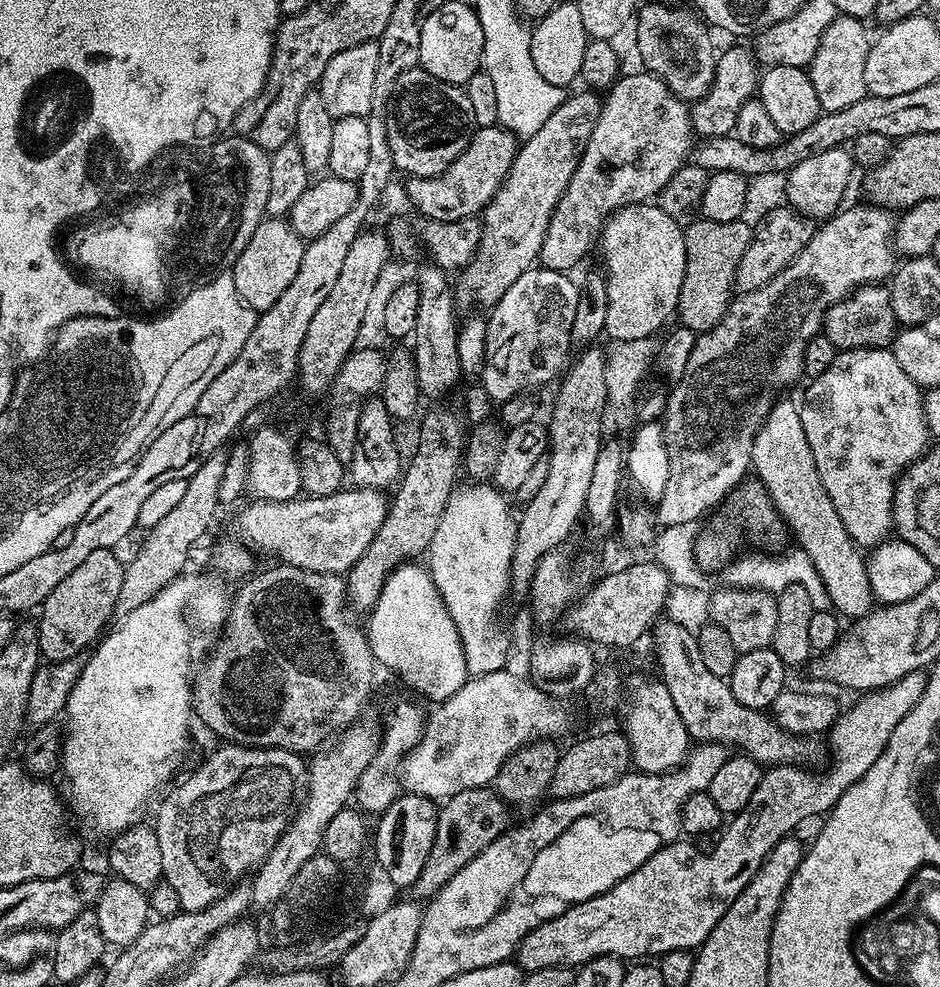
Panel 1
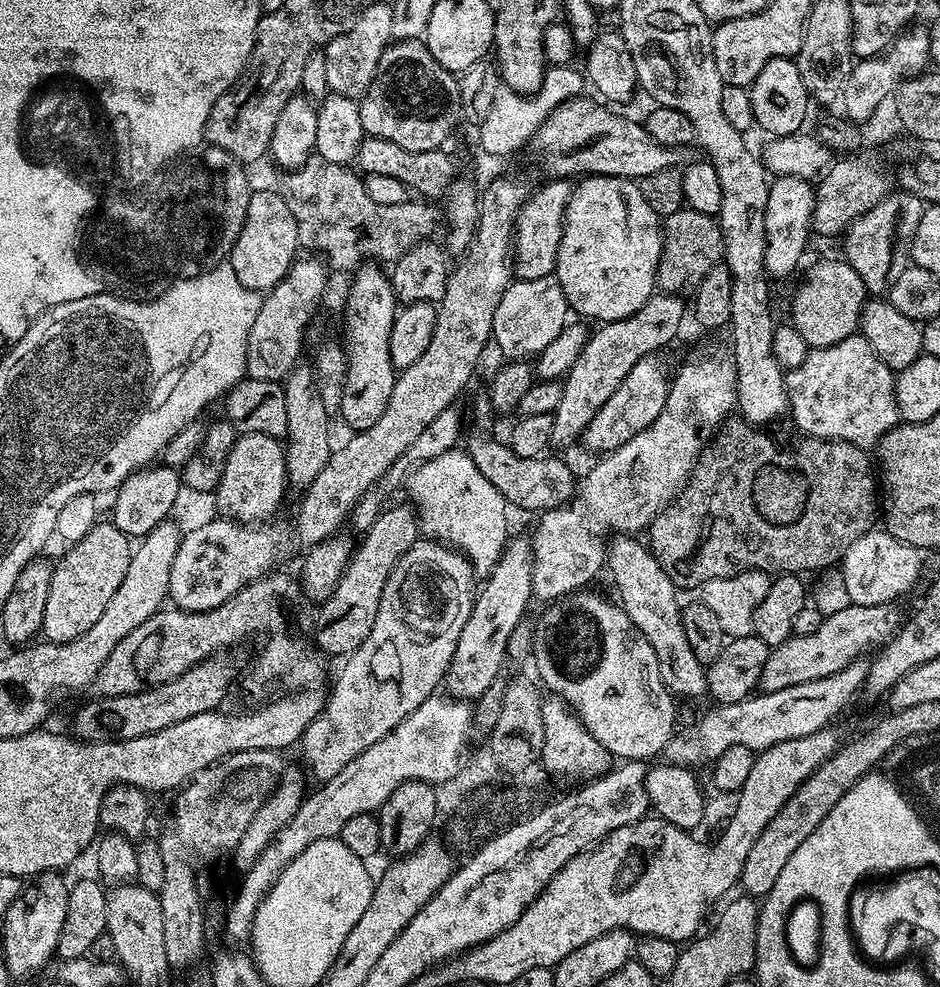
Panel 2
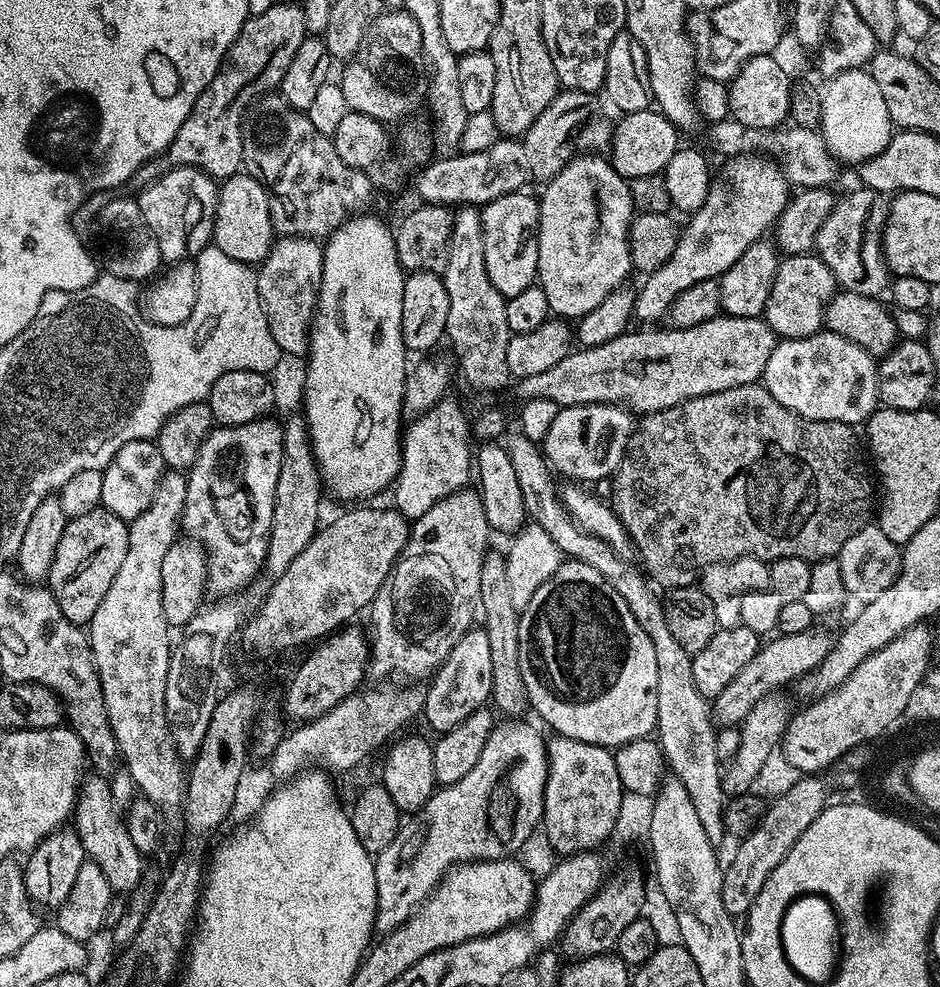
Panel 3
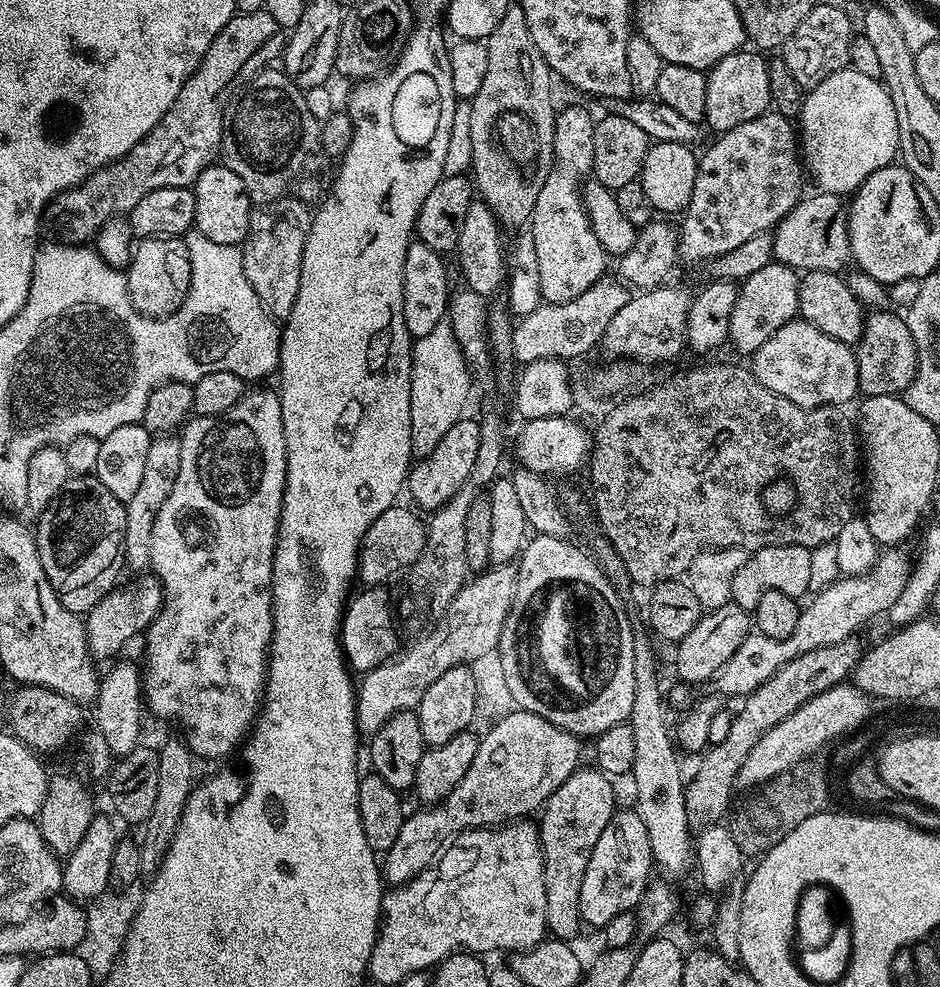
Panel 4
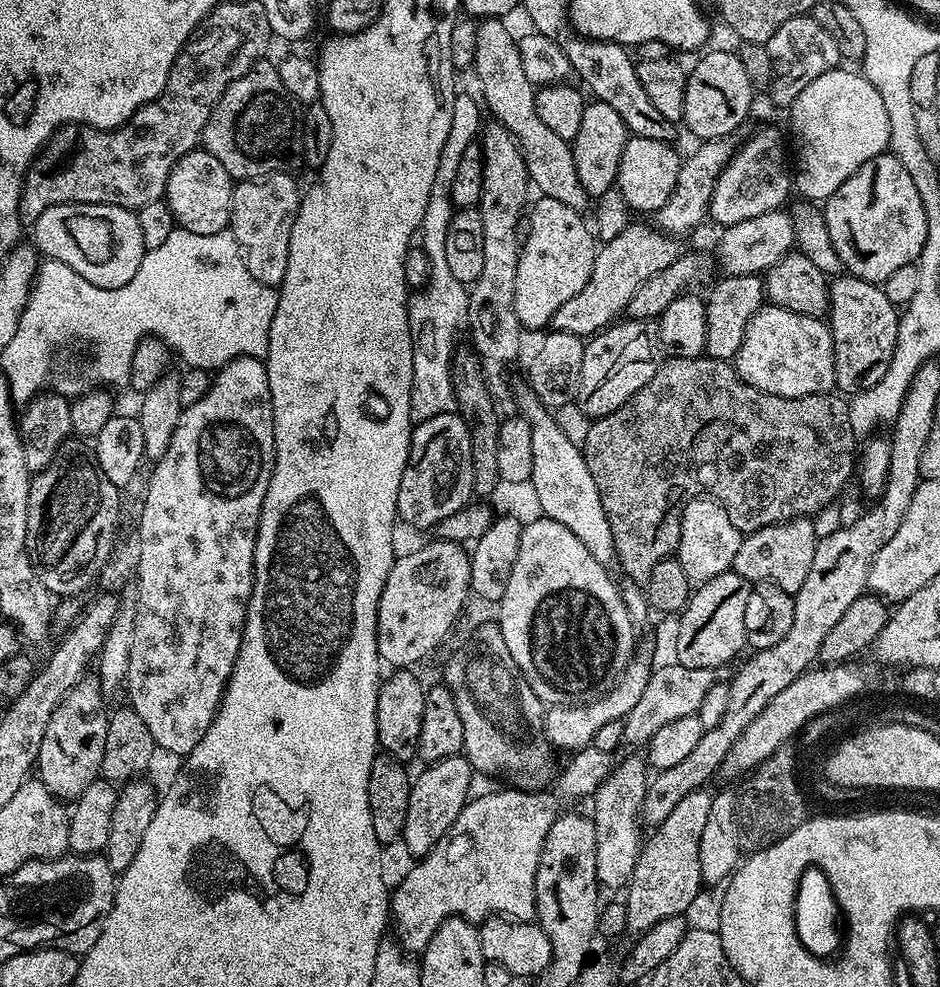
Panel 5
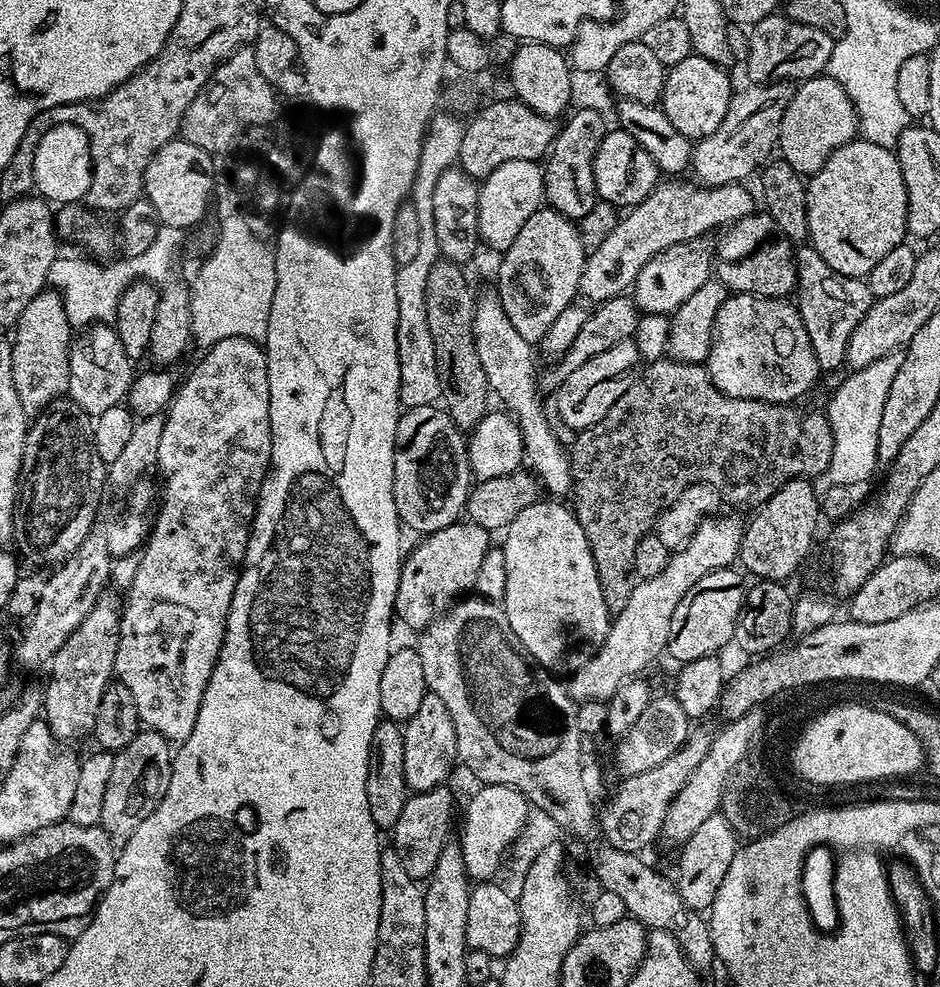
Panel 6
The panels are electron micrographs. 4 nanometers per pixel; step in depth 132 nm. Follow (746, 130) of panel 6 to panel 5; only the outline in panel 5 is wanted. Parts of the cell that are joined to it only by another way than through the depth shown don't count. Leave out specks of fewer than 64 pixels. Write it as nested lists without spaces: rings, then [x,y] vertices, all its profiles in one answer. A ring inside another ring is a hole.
[[[731,139],[705,140],[697,143],[696,149],[689,156],[683,157],[680,169],[678,170],[678,182],[666,202],[654,214],[655,223],[659,231],[671,234],[673,237],[683,237],[683,232],[688,232],[691,228],[699,226],[709,215],[709,204],[711,195],[714,194],[715,183],[718,182],[719,175],[728,164],[734,151],[734,144]]]

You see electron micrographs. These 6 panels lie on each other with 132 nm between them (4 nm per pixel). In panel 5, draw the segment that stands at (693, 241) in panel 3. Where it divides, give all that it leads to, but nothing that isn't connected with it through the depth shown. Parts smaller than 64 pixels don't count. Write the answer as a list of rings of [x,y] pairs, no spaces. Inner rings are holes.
[[[762,128],[733,151],[715,183],[709,217],[720,223],[720,226],[737,224],[760,214],[777,211],[784,206],[789,192],[792,192],[792,174],[787,147],[785,150],[782,136],[776,129]]]

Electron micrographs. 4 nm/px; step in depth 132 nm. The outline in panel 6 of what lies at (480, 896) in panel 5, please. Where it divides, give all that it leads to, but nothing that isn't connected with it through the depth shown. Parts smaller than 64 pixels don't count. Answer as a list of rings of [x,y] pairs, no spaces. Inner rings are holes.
[[[485,784],[477,787],[477,792],[468,800],[468,809],[464,812],[464,825],[460,828],[460,837],[458,843],[464,861],[466,862],[466,870],[469,877],[476,882],[488,882],[493,879],[492,876],[500,868],[500,863],[505,863],[506,857],[509,855],[515,841],[519,838],[520,832],[527,822],[530,813],[530,805],[528,799],[518,790],[514,790],[510,786],[502,786],[501,784]]]

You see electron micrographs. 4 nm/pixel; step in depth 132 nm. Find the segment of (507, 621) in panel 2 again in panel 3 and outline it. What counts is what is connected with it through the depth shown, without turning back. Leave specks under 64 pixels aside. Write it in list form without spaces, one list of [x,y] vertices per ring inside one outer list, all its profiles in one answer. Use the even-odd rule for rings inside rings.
[[[473,626],[468,633],[450,650],[440,667],[431,677],[432,685],[424,692],[424,710],[422,720],[425,720],[436,734],[454,730],[458,722],[466,722],[474,710],[485,707],[492,694],[492,671],[494,665],[490,662],[490,638],[483,627]]]

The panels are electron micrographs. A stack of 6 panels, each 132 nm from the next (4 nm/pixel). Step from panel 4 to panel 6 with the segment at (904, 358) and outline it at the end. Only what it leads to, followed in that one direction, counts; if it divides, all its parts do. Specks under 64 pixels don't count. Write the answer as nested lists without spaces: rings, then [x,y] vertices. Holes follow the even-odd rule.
[[[800,246],[795,249],[795,254],[796,291],[794,303],[800,312],[802,324],[806,326],[806,334],[810,334],[810,346],[814,346],[814,358],[818,358],[818,366],[825,373],[832,372],[839,364],[845,363],[844,355],[846,346],[850,342],[850,334],[854,334],[854,326],[858,326],[858,322],[862,322],[862,318],[870,310],[874,297],[863,279],[843,276],[830,270],[830,266],[826,266],[826,262],[822,262],[818,250],[814,250],[810,246]]]

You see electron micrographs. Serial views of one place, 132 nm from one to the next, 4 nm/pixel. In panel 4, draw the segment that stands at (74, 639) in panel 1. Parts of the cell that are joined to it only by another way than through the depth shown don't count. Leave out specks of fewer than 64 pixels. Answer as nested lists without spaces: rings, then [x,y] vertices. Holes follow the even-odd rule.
[[[94,474],[87,476],[77,476],[69,479],[67,488],[60,493],[59,496],[53,500],[52,504],[47,510],[39,513],[37,524],[34,524],[34,535],[36,538],[36,545],[38,546],[38,558],[42,562],[42,570],[46,570],[46,578],[50,582],[50,586],[58,594],[58,598],[62,602],[62,606],[68,612],[75,612],[77,614],[87,614],[92,607],[94,607],[100,599],[111,592],[113,588],[117,587],[120,576],[120,564],[125,563],[124,559],[124,535],[126,534],[126,504],[125,501],[114,498],[114,494],[110,494],[110,490],[106,490],[106,486],[102,486],[102,482]]]

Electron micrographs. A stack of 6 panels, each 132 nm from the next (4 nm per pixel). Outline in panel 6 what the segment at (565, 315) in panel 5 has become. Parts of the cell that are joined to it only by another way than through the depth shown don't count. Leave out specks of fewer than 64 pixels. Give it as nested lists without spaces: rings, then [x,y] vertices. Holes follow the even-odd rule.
[[[668,178],[642,202],[627,209],[617,219],[614,230],[602,242],[602,246],[587,253],[580,279],[579,295],[585,301],[603,302],[623,296],[636,283],[638,270],[662,250],[678,246],[678,242],[690,242],[707,237],[711,228],[721,229],[757,211],[758,200],[743,183],[705,186],[699,182],[679,184],[679,179]]]

